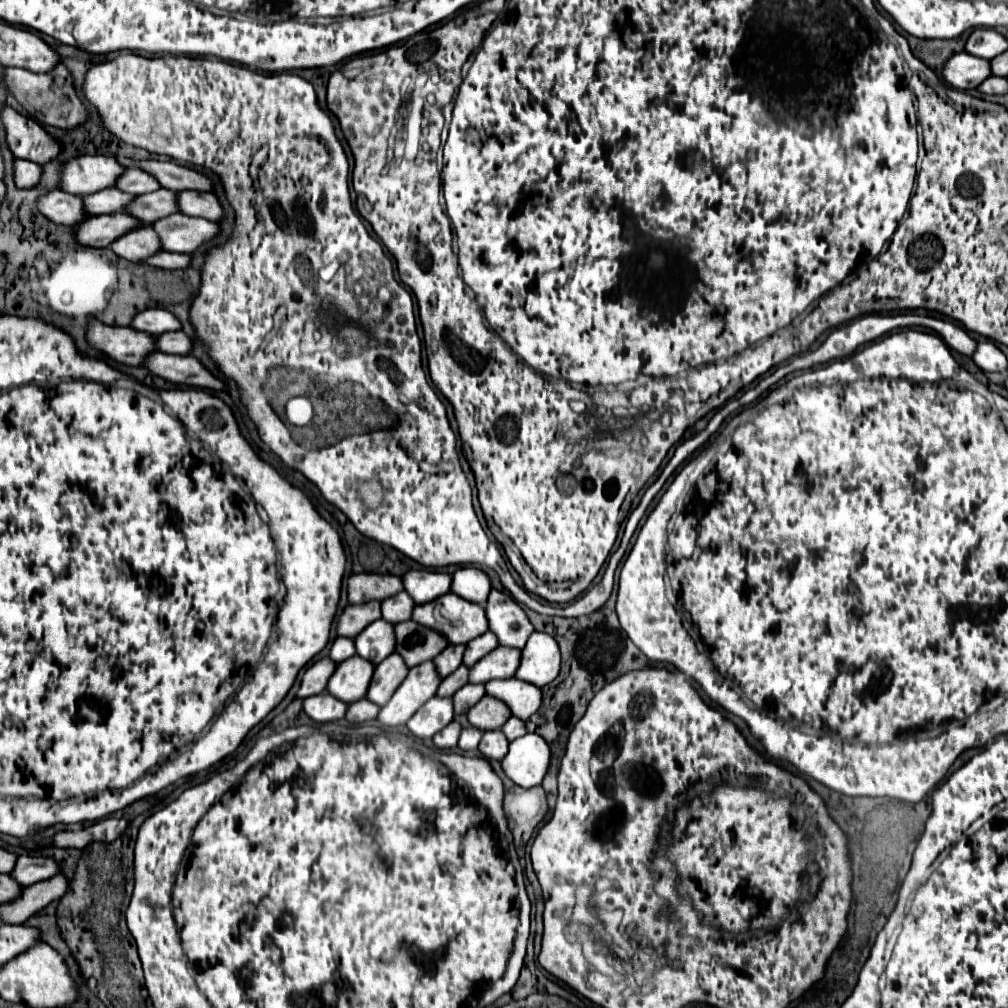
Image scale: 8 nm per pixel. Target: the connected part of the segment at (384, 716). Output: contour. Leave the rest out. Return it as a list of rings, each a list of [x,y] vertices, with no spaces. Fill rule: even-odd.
[[[432,661],[412,667],[400,687],[394,691],[392,699],[380,707],[376,719],[390,727],[404,725],[430,697],[434,697],[440,681],[442,679]]]

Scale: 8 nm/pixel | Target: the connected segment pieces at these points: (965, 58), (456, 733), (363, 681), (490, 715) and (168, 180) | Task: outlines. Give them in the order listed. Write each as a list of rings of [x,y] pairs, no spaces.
[[[958,53],[946,61],[942,75],[954,89],[974,89],[990,77],[990,63],[968,53]]]
[[[452,721],[452,725],[446,725],[440,733],[436,733],[436,737],[432,739],[434,745],[440,747],[440,749],[452,749],[452,747],[456,747],[458,737],[460,737],[460,729],[462,729],[460,723]]]
[[[354,655],[342,663],[338,663],[334,675],[330,677],[326,685],[326,693],[334,695],[336,699],[344,703],[358,701],[366,695],[366,689],[370,685],[374,673],[374,665],[366,659]]]
[[[484,695],[470,711],[468,711],[468,721],[470,725],[478,727],[480,731],[492,731],[492,729],[500,729],[508,717],[510,717],[510,709],[506,707],[506,703],[498,701],[496,697]]]
[[[116,157],[120,165],[126,169],[130,167],[140,167],[146,173],[152,173],[156,181],[160,181],[160,187],[170,189],[170,191],[184,191],[184,189],[196,189],[196,191],[210,191],[212,183],[196,173],[194,169],[176,165],[172,161],[156,161],[156,159],[144,159],[144,161],[132,161],[130,157]]]

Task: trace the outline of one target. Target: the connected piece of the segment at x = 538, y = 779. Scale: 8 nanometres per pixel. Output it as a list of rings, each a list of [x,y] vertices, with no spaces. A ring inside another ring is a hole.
[[[526,733],[510,743],[508,755],[502,759],[504,773],[520,787],[540,785],[550,765],[550,749],[536,733]]]

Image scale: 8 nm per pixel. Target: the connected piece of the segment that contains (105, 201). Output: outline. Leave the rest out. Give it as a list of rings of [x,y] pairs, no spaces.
[[[102,189],[100,193],[90,193],[88,197],[82,197],[82,205],[84,205],[84,213],[86,215],[116,213],[128,201],[132,201],[132,195],[120,193],[118,189]]]

